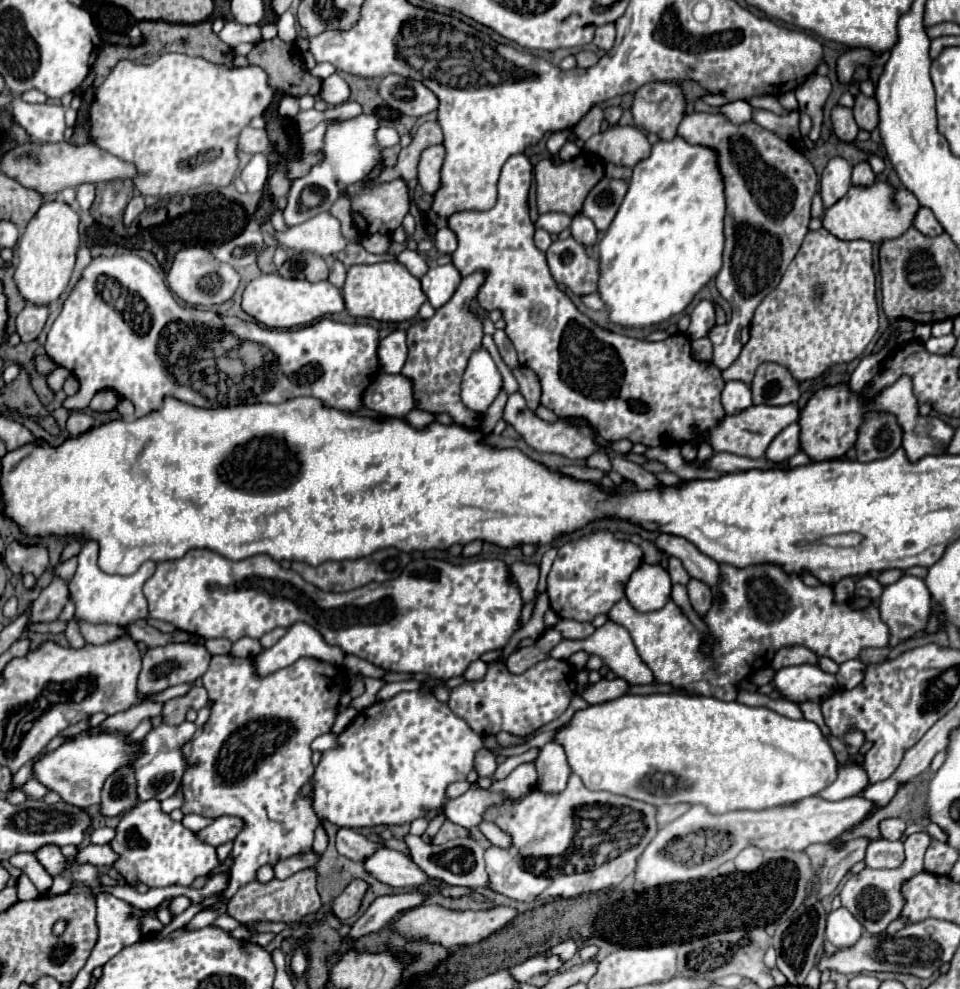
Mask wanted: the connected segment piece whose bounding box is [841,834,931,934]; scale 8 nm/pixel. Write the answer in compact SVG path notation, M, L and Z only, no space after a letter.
M911 834L905 840L907 858L901 868L895 868L895 870L865 868L859 874L851 876L841 888L841 904L863 924L863 928L869 934L883 932L889 926L889 922L897 918L897 912L901 912L901 884L909 880L909 876L915 876L923 870L923 854L929 844L931 844L931 838L927 834Z

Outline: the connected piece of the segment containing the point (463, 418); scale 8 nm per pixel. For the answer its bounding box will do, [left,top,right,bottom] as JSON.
[401,270,485,430]

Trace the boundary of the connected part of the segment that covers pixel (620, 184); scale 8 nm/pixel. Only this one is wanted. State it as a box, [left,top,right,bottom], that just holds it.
[581,178,627,230]

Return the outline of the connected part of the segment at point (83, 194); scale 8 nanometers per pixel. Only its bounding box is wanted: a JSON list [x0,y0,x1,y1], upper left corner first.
[77,184,95,212]

